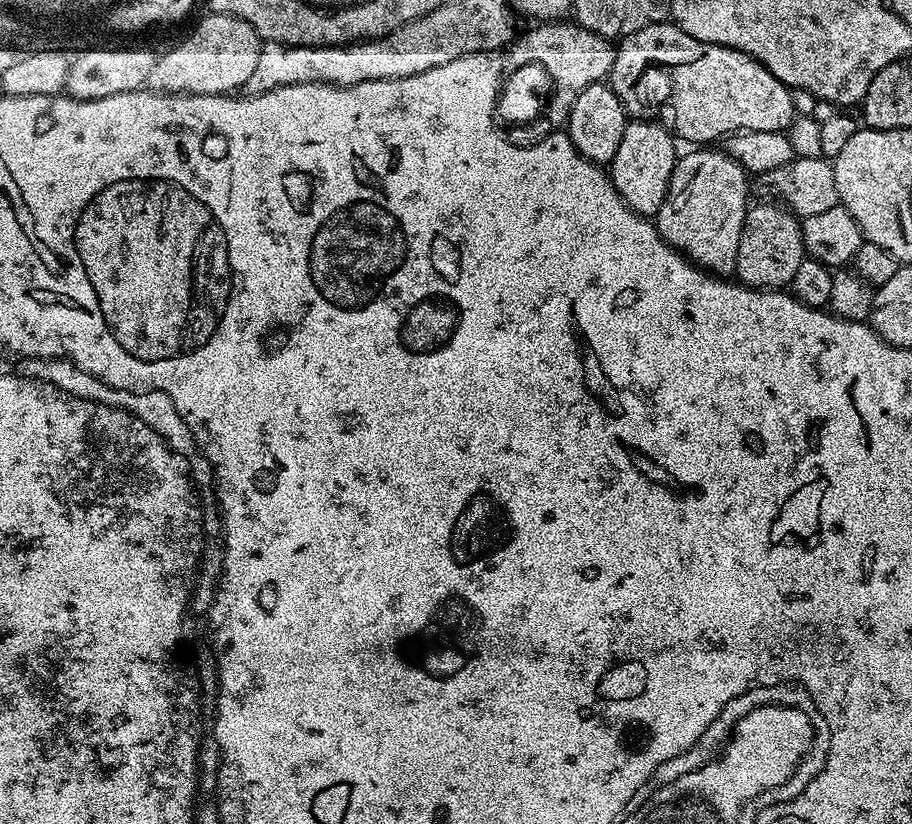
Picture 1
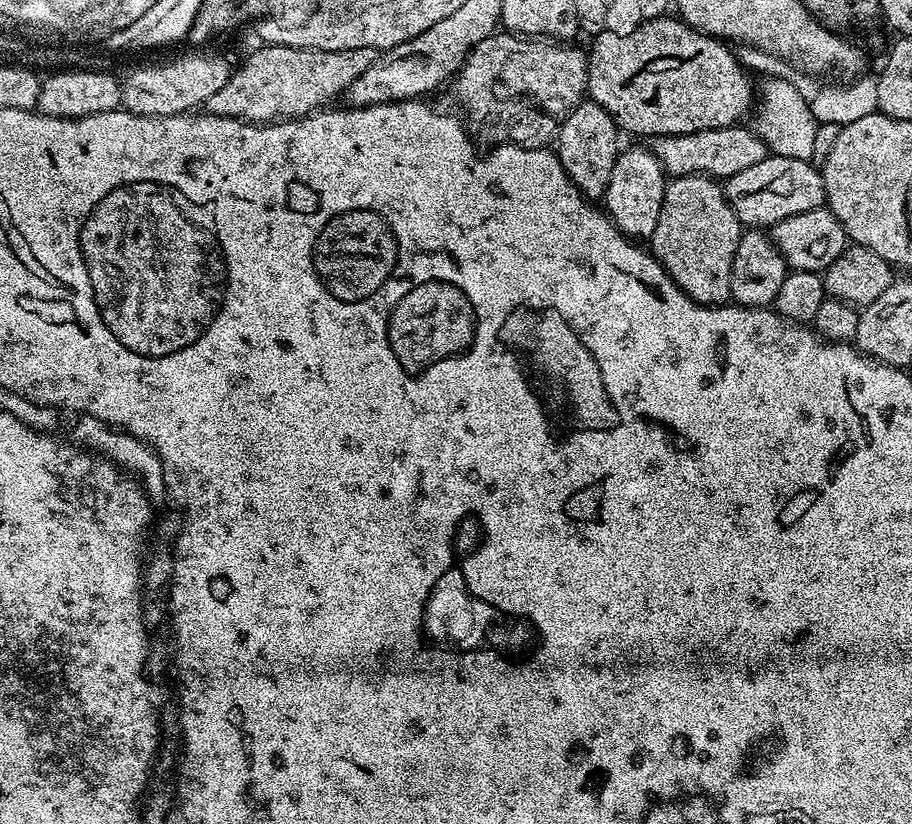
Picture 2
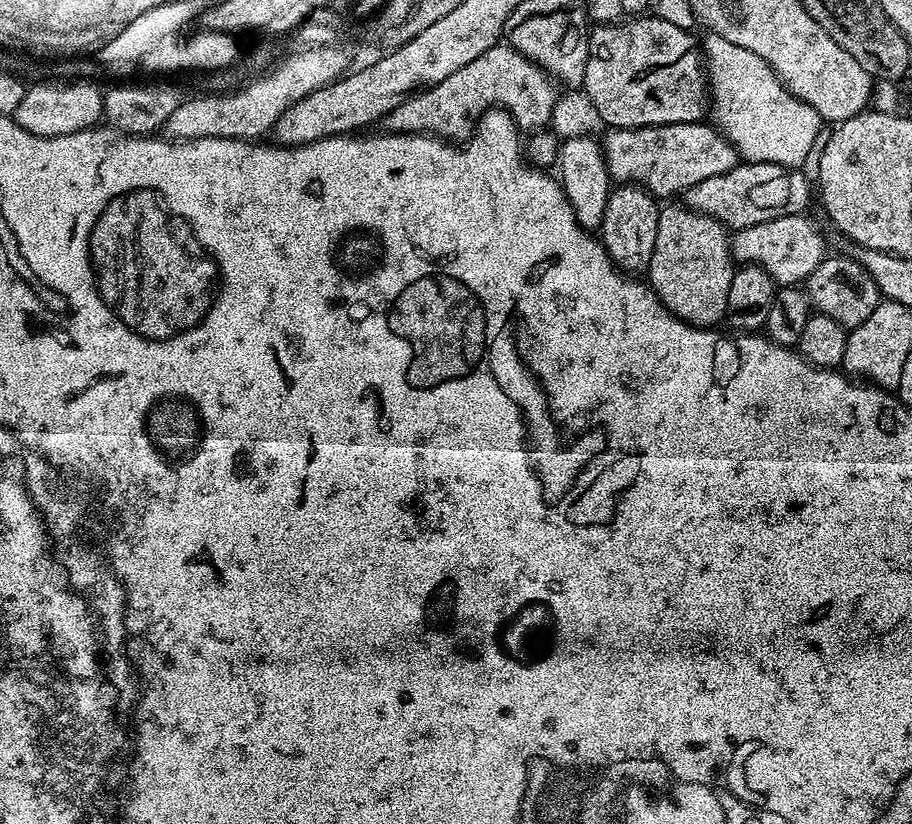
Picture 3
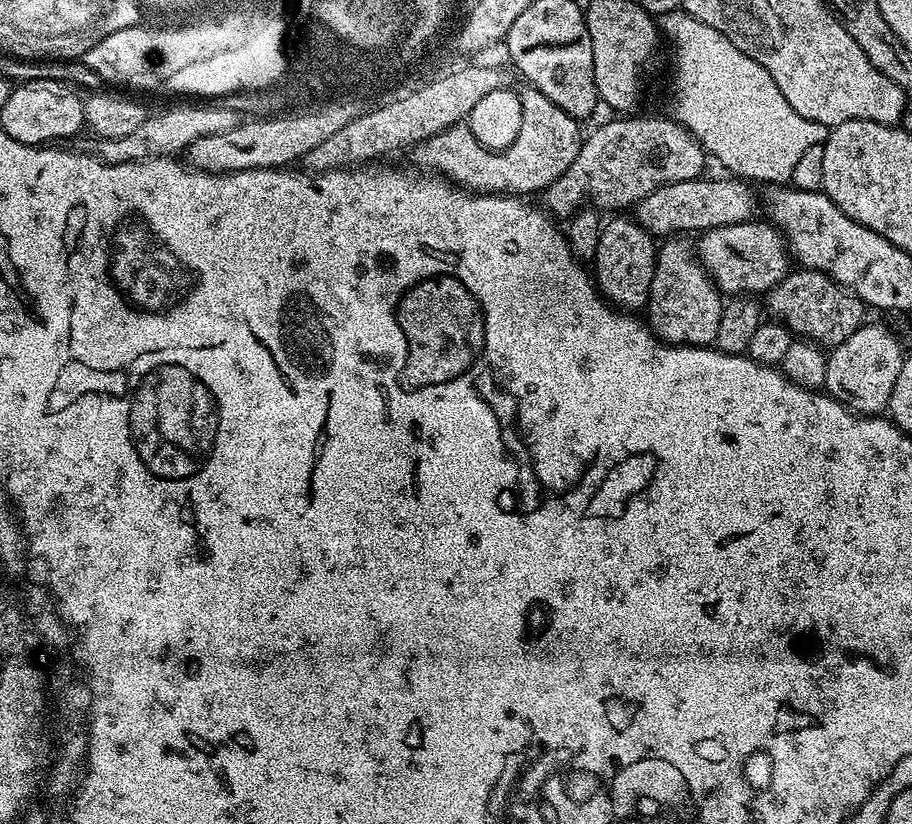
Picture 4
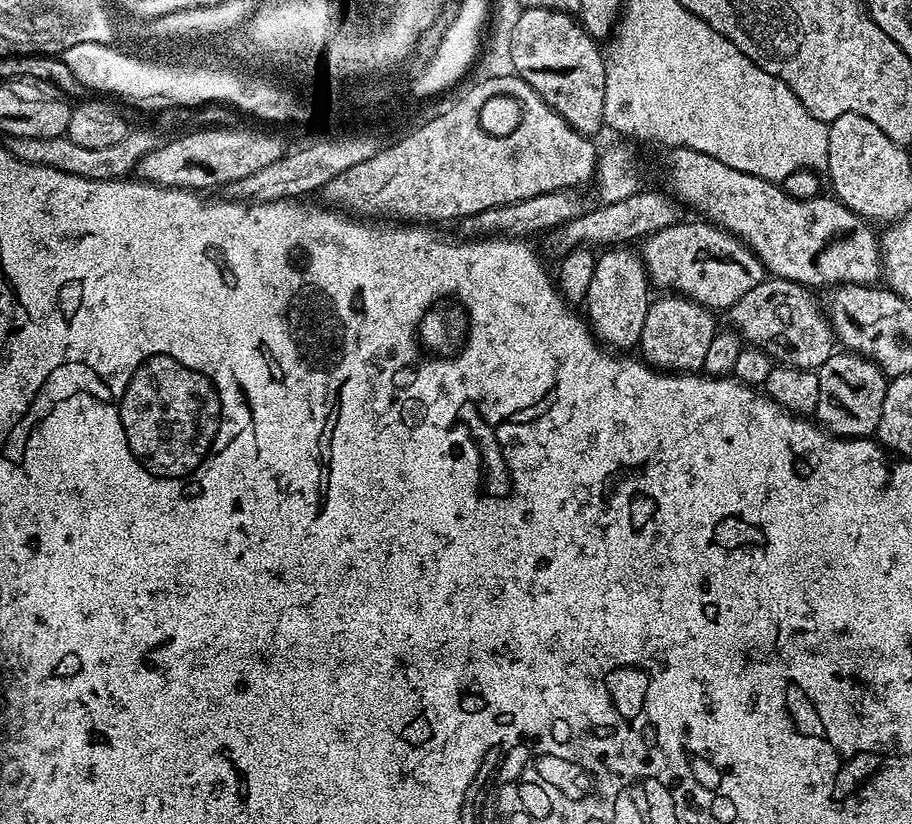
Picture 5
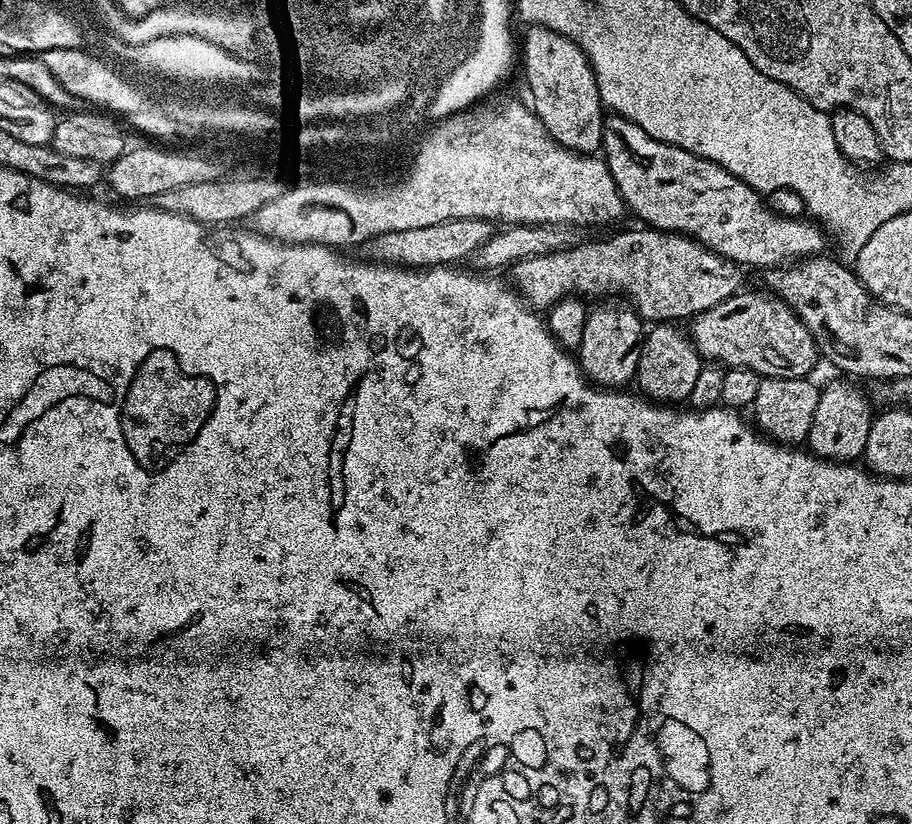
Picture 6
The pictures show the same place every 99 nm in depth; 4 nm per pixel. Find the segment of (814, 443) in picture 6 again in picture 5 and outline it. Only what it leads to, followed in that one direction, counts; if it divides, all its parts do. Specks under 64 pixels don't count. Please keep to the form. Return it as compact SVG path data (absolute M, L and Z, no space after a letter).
M836 350L816 372L816 377L818 406L814 413L815 419L832 435L842 436L845 440L875 437L889 382L889 377L884 375L881 368L865 356L847 350Z

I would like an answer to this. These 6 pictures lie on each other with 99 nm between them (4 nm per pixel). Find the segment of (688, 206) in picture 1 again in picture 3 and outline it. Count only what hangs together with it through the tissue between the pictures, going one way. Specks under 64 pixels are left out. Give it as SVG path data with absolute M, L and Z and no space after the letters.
M668 202L661 207L646 283L670 315L696 328L716 328L719 320L728 315L733 271L729 229L714 217L680 202Z

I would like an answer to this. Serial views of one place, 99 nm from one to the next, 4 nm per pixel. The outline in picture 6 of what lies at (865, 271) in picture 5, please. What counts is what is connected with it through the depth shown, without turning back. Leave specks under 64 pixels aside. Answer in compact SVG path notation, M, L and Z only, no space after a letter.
M613 115L605 119L602 159L608 163L610 174L631 215L633 212L634 215L641 216L645 225L661 232L679 232L681 236L689 236L711 252L717 252L722 258L732 260L736 264L776 270L789 262L818 256L825 251L825 233L811 219L787 220L785 216L778 215L768 207L761 193L746 186L746 182L730 174L730 170L646 134L642 126L638 126L626 116Z

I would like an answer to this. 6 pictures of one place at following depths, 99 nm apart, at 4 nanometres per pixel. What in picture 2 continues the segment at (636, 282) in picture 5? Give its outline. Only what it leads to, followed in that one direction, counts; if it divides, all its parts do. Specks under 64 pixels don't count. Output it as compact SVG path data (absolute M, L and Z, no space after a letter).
M625 147L614 162L614 171L610 173L610 186L606 186L606 194L602 201L603 211L618 226L618 230L629 240L637 242L651 241L654 226L658 226L658 214L662 210L662 198L666 173L658 162L651 147Z

